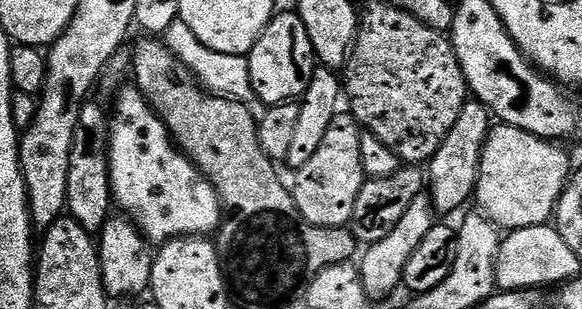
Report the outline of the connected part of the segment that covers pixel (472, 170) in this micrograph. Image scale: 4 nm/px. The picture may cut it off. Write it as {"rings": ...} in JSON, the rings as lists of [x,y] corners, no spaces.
{"rings":[[[467,102],[460,110],[460,118],[456,118],[452,130],[448,130],[444,142],[428,162],[428,195],[435,213],[454,212],[457,208],[464,207],[466,203],[471,203],[474,187],[478,181],[482,144],[491,127],[492,117],[484,105]]]}

